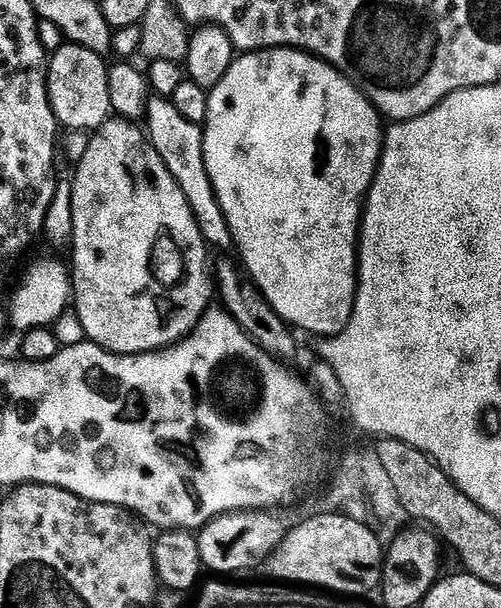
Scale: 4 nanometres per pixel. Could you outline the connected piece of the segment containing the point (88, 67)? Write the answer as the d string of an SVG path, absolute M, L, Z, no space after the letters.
M63 44L56 54L50 55L47 67L47 95L60 127L97 132L112 117L109 66L102 61L104 59L89 48L74 44Z

